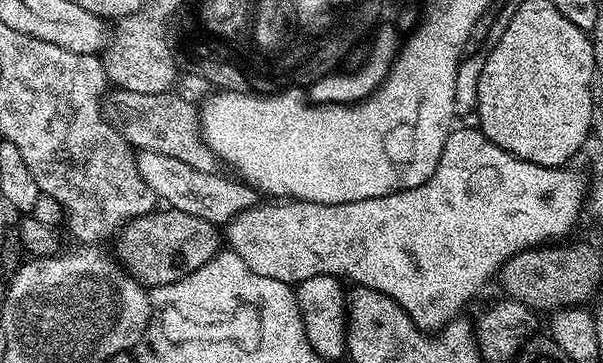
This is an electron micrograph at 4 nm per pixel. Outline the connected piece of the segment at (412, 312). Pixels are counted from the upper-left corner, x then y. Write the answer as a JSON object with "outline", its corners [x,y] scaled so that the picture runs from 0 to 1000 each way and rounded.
{"outline":[[[763,350],[745,361],[740,377],[740,399],[733,410],[733,433],[726,444],[726,466],[700,510],[672,526],[655,526],[640,543],[614,543],[607,554],[580,554],[579,559],[516,559],[499,548],[483,554],[438,554],[430,565],[395,587],[375,620],[375,680],[388,694],[421,752],[434,752],[434,763],[454,763],[454,774],[468,774],[479,785],[489,785],[507,774],[507,763],[527,763],[529,758],[554,758],[569,763],[594,791],[612,791],[640,818],[647,818],[670,854],[693,895],[697,912],[721,917],[735,906],[741,890],[765,865],[769,835],[776,835],[789,813],[789,799],[821,760],[829,733],[846,708],[852,708],[867,691],[879,691],[884,680],[914,672],[929,664],[935,645],[962,603],[962,579],[972,570],[972,493],[955,471],[947,471],[947,457],[900,460],[891,449],[881,449],[871,438],[861,438],[857,427],[847,427],[839,410],[819,399],[804,377],[801,361],[783,350]]]}

